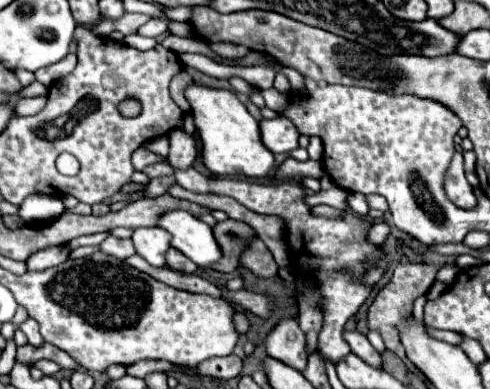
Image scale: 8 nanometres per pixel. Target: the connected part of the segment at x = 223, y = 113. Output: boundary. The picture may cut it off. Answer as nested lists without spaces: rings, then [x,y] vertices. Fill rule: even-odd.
[[[190,85],[186,89],[186,99],[190,101],[196,131],[202,141],[202,161],[212,173],[228,177],[240,175],[238,179],[262,179],[270,175],[270,171],[276,167],[274,153],[262,143],[258,121],[248,113],[246,105],[238,101],[236,93]]]

